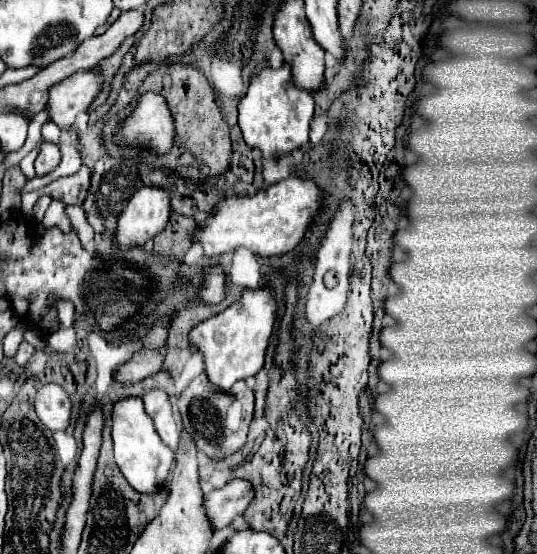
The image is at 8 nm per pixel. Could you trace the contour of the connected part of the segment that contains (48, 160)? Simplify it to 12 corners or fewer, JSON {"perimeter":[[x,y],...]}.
{"perimeter":[[52,142],[40,146],[36,162],[38,176],[48,174],[60,162],[60,150]]}

